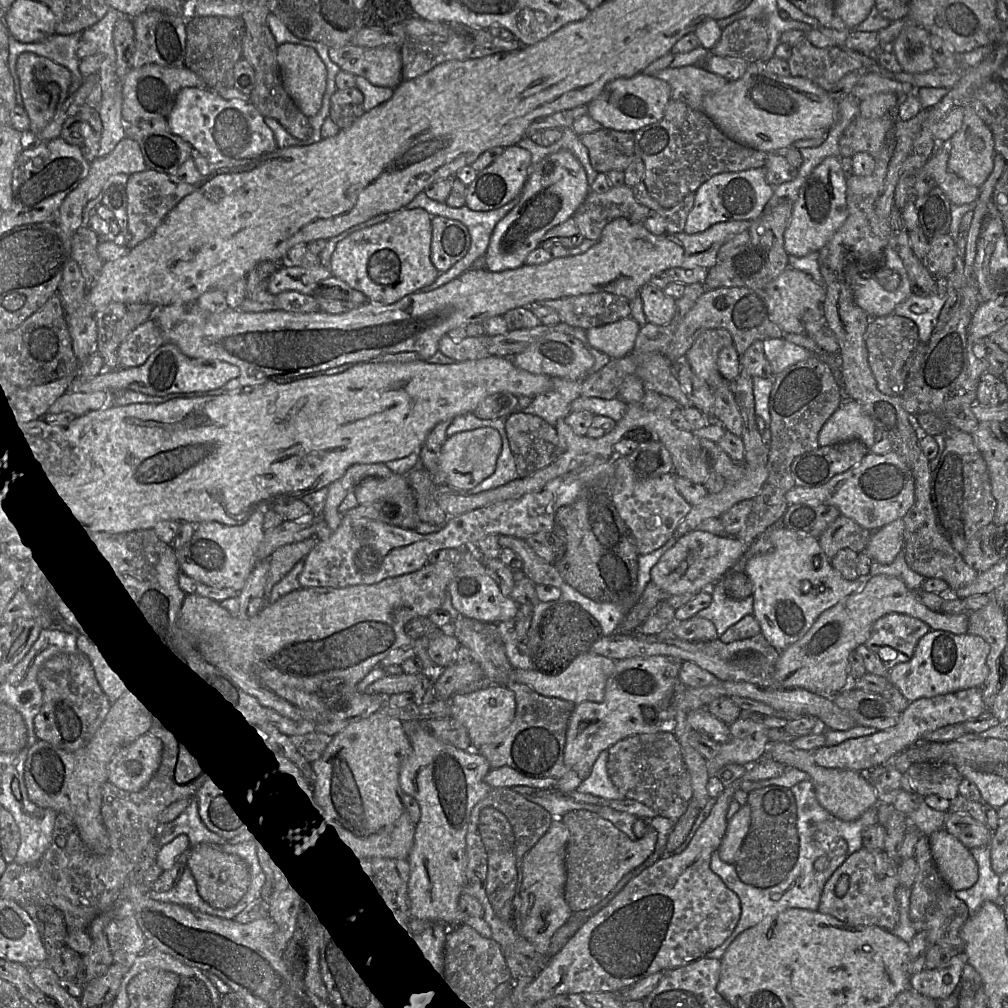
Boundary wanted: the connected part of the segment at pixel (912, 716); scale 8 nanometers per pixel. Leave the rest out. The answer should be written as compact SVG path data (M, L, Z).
M969 688L931 698L919 698L909 703L895 726L878 730L871 735L848 739L834 746L820 747L813 751L814 760L817 765L826 768L867 772L892 761L917 741L923 741L922 736L925 733L950 724L963 723L979 716L986 709L981 688Z

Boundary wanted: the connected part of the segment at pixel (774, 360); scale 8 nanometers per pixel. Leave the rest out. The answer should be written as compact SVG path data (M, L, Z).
M768 338L762 342L765 356L772 367L773 379L786 368L814 355L809 350L784 338Z

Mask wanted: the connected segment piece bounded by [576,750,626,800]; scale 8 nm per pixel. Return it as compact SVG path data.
M603 750L595 761L590 775L581 782L576 792L605 800L626 799L612 783L607 771L608 750Z

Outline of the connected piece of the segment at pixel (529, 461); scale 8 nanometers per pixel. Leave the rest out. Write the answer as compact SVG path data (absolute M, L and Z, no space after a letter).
M515 412L507 417L505 427L519 478L525 478L545 468L562 454L562 442L556 428L538 416Z

